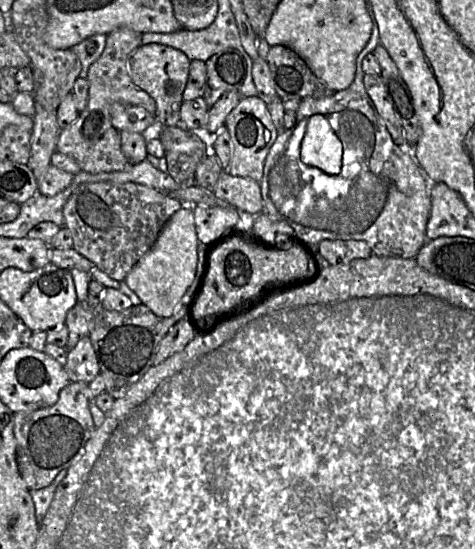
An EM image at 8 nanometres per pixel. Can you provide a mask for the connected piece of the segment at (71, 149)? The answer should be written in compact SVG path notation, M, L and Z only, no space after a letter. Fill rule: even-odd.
M120 27L107 35L102 55L89 68L88 104L70 126L60 130L56 146L56 151L74 159L81 171L122 171L131 165L121 151L120 132L112 125L111 106L119 102L141 106L152 114L156 112L153 98L133 83L129 73L129 58L141 45L141 33Z

